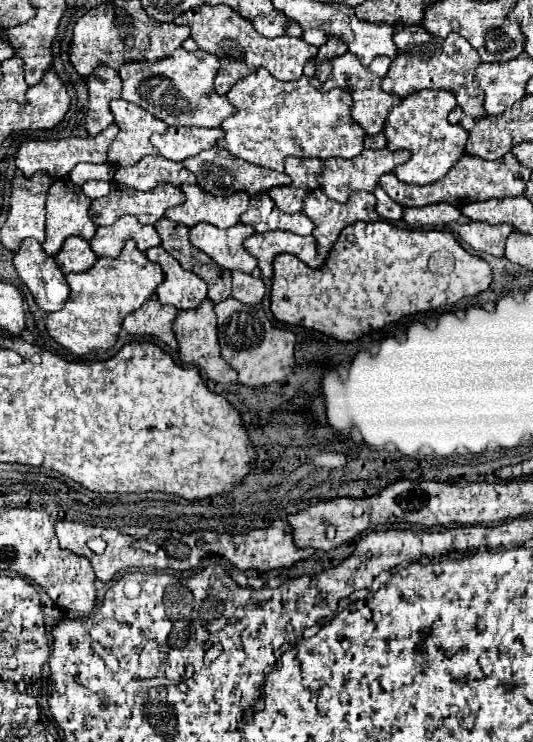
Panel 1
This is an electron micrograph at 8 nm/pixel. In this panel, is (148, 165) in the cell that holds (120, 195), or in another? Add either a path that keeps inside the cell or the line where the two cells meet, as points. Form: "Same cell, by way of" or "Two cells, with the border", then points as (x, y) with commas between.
Two cells, with the border (113, 182), (140, 191), (147, 191), (148, 189), (153, 189), (157, 184), (160, 183), (169, 183), (181, 187)

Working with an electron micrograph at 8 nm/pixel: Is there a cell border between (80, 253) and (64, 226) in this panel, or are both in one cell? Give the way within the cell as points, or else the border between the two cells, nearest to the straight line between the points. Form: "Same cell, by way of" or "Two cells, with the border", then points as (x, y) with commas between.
Two cells, with the border (53, 257), (61, 249), (63, 242), (69, 236), (80, 236), (81, 238), (83, 238), (83, 240), (89, 241)

